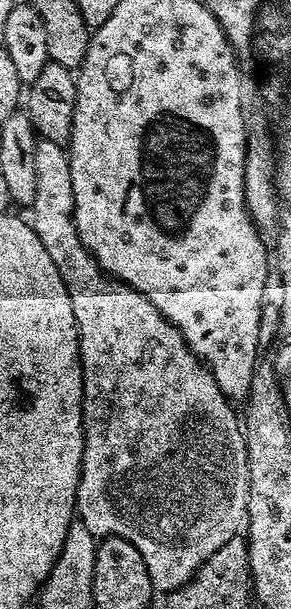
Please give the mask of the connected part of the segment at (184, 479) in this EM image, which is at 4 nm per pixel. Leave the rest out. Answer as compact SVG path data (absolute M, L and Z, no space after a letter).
M39 137L36 144L36 200L28 221L30 227L40 236L40 244L52 256L52 264L56 264L56 272L60 272L60 280L64 280L64 288L68 288L68 296L72 300L72 312L78 325L78 355L82 357L82 475L78 481L78 496L76 499L76 514L86 525L86 530L95 539L108 537L123 538L140 552L144 560L144 568L148 568L148 576L152 580L155 591L169 592L178 590L184 583L190 581L194 574L228 540L232 540L243 529L246 517L246 501L250 487L250 473L246 459L246 436L240 425L240 418L234 415L231 399L216 384L212 372L202 359L197 358L190 345L178 328L158 311L156 304L132 288L119 278L112 278L105 270L101 270L98 261L88 252L88 248L80 240L74 223L74 197L72 196L72 172L70 171L70 155L67 147L60 142L53 142Z

